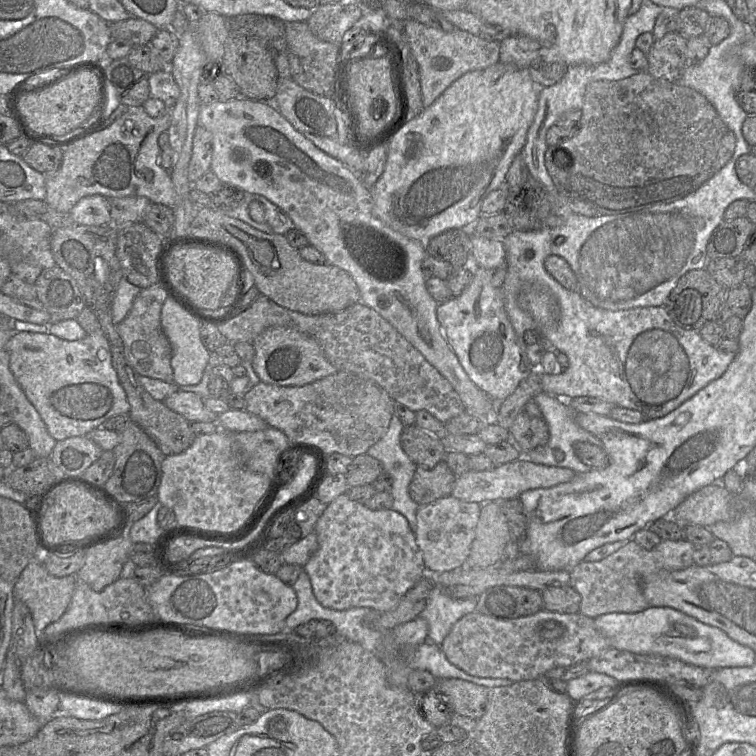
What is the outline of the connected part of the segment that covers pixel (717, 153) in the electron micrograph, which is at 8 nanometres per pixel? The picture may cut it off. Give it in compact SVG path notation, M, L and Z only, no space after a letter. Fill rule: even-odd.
M640 71L628 78L617 81L592 81L585 89L580 128L577 133L562 144L548 146L545 152L545 165L553 184L559 194L592 205L600 215L617 215L658 207L678 201L696 192L714 175L716 175L733 157L736 137L717 113L715 107L705 96L696 90L682 86L677 82L657 79L647 71Z

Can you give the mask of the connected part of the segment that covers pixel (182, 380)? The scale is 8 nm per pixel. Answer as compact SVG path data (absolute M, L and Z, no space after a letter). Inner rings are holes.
M167 297L161 309L161 326L172 349L171 367L174 383L180 386L196 385L201 382L206 366L210 360L210 351L203 344L200 325L192 315Z

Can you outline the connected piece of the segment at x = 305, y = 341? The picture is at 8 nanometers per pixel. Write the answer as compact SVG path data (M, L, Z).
M270 327L258 335L252 345L255 350L252 366L260 380L277 386L304 386L337 372L311 337L296 329Z

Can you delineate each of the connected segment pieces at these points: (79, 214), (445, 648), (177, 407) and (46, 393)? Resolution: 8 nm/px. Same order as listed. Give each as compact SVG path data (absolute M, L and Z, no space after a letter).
M99 194L83 197L69 213L75 224L94 226L111 224L109 201Z
M542 609L514 619L496 619L474 611L455 623L440 647L450 663L472 676L517 682L539 678L555 667L589 661L610 645L597 629L594 619L581 613Z
M176 391L167 396L163 403L172 411L191 422L218 422L218 414L209 410L204 399L194 392Z
M101 330L74 341L50 333L14 332L7 351L17 383L56 441L85 436L109 418L130 411L126 392L112 365L108 340Z

